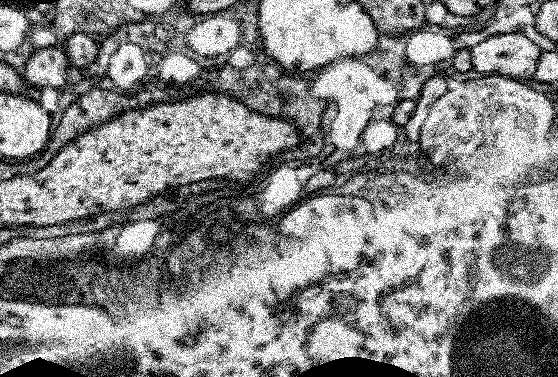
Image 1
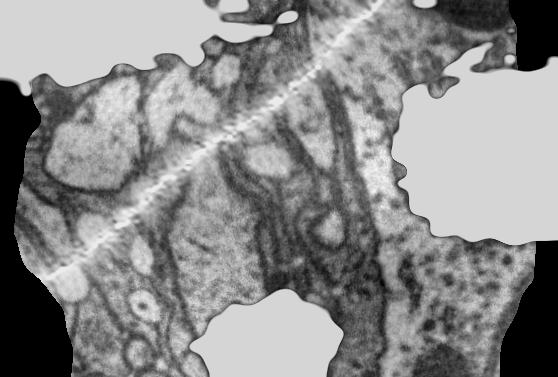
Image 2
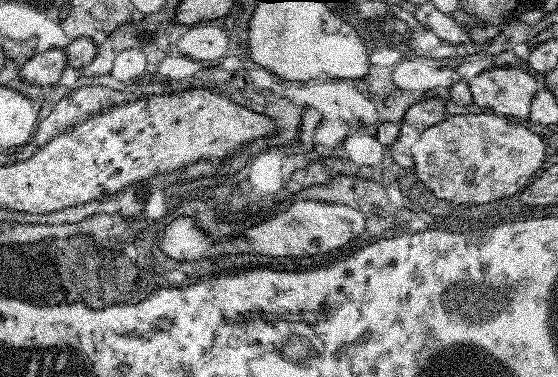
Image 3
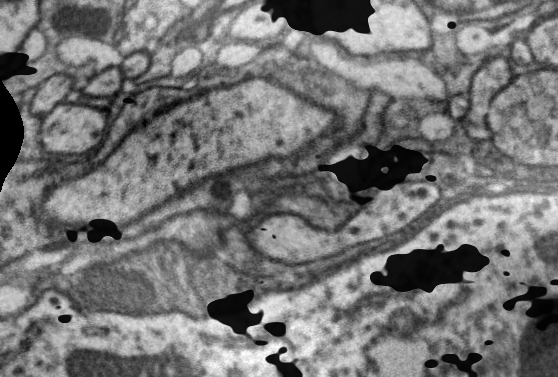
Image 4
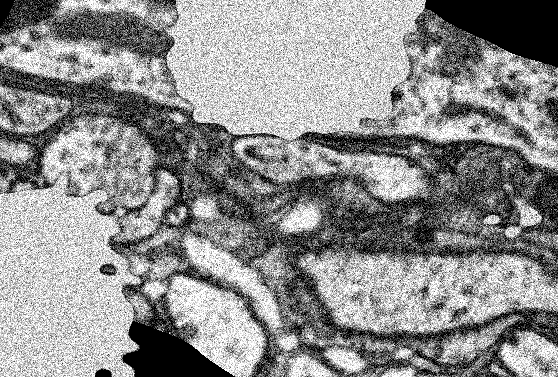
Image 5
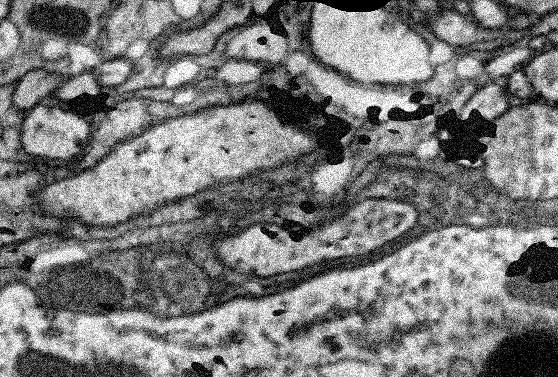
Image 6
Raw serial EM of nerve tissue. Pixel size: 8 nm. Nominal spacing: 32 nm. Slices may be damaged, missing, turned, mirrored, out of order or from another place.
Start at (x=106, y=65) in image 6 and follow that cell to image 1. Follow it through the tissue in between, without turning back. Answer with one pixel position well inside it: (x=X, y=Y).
(x=81, y=50)

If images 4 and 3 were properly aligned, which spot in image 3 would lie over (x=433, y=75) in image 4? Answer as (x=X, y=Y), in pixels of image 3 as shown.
(x=364, y=101)

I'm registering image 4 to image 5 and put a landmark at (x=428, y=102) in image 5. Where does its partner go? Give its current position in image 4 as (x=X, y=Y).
(x=304, y=326)

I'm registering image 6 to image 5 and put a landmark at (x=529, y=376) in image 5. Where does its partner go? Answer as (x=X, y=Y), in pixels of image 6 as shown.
(x=50, y=114)

